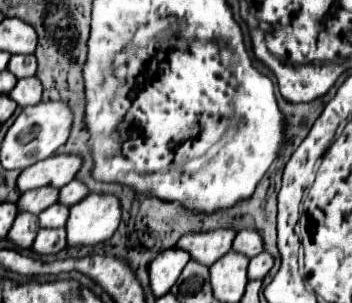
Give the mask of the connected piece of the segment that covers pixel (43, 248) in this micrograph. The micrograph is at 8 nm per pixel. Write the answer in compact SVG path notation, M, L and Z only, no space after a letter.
M42 228L32 248L36 254L58 254L66 248L66 228Z

